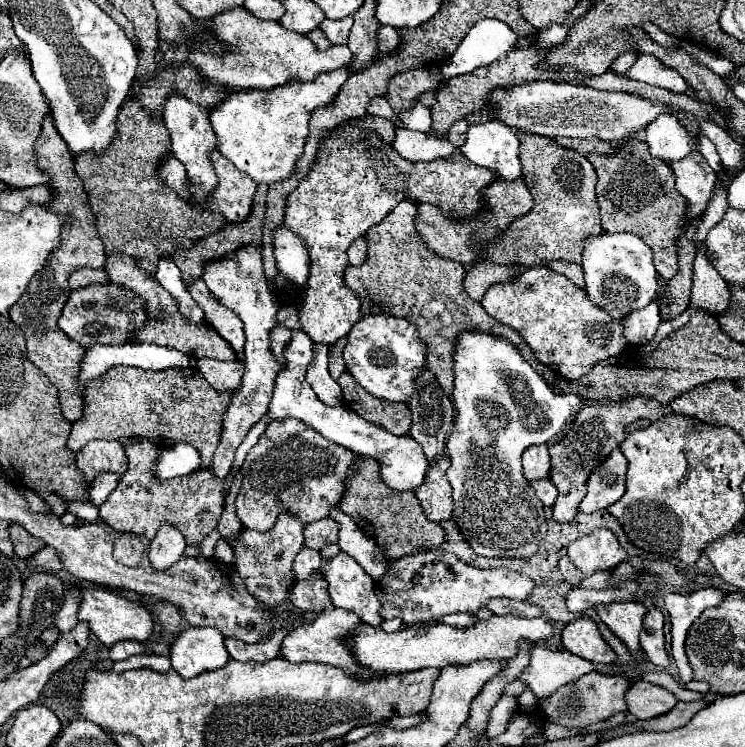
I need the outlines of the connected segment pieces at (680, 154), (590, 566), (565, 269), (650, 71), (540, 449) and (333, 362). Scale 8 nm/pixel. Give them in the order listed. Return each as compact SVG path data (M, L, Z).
M665 114L657 118L651 126L647 126L645 142L649 146L651 156L657 160L677 162L683 160L692 150L699 150L709 162L709 166L715 170L715 174L723 172L720 157L715 152L715 144L711 144L703 136L693 138L691 134L687 134L685 126L681 126L677 118L670 120Z
M599 528L591 532L591 536L571 542L567 558L575 564L577 570L583 572L583 576L591 576L597 570L613 570L619 562L625 560L625 550L619 546L613 532Z
M559 260L559 262L551 262L551 264L549 264L549 268L551 268L551 270L555 270L555 272L559 272L559 274L563 274L563 276L567 276L567 278L577 286L577 288L585 288L583 268L581 268L581 266Z
M639 54L637 62L631 66L631 70L627 70L625 76L631 80L651 84L651 86L667 88L671 92L681 92L681 94L687 92L687 82L679 76L679 72L661 64L651 54Z
M531 446L523 452L523 476L533 482L549 476L549 452L547 446Z
M347 338L339 340L335 346L331 346L331 352L329 352L329 372L333 378L339 378L345 368L343 368L343 358L341 358L341 350L343 350L343 344L347 344Z

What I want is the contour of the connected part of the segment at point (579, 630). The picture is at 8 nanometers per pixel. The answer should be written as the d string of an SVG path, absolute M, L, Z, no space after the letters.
M581 616L575 622L567 624L561 634L561 644L575 656L591 660L595 664L613 664L617 662L617 654L607 646L607 642L597 632L597 624Z

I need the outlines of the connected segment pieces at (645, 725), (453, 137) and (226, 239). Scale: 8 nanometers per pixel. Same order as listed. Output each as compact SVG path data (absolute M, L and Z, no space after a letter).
M699 700L699 702L679 702L671 712L659 716L659 718L651 718L647 722L635 722L641 730L675 730L675 728L681 728L685 726L699 710L707 708L707 700Z
M459 120L459 122L455 122L455 124L449 128L449 132L447 132L449 142L451 142L451 144L455 144L457 148L459 148L459 146L463 146L463 144L465 144L465 140L467 140L467 128L469 128L467 120Z
M257 184L257 192L255 192L255 196L253 196L251 214L249 214L243 222L225 224L219 232L197 240L197 244L193 244L191 248L179 248L179 250L175 250L175 252L171 254L171 260L179 266L185 284L187 284L189 280L201 278L203 266L205 266L207 262L211 262L211 260L215 260L215 258L223 258L225 254L231 254L233 250L237 250L237 248L241 248L241 246L247 246L247 244L259 246L259 244L261 244L261 226L263 226L263 218L265 218L265 196L267 196L267 184Z

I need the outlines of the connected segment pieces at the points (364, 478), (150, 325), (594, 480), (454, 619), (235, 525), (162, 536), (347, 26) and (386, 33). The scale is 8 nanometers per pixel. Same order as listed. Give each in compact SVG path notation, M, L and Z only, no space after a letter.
M359 456L359 468L355 468L355 480L347 484L347 492L339 504L339 510L349 514L363 532L367 532L383 550L387 560L399 560L401 556L415 554L423 548L439 548L445 542L445 532L437 522L427 520L421 504L413 492L391 492L379 480L379 468L375 460Z
M113 252L107 256L105 270L109 274L109 280L117 286L133 290L137 296L145 300L145 314L147 314L147 326L141 328L139 332L133 332L133 338L137 342L149 342L149 344L161 344L161 346L171 346L175 350L185 352L187 356L193 358L215 358L215 360L237 360L235 350L227 340L221 336L213 336L213 328L207 326L207 322L189 322L181 312L177 300L157 282L155 276L147 274L143 268L135 264L135 260L129 254Z
M615 450L587 482L587 496L581 502L581 512L593 514L615 504L625 494L627 458L621 450Z
M449 614L445 618L439 620L441 624L453 624L453 626L467 626L467 624L473 624L475 618L471 614Z
M237 472L233 482L231 482L231 488L229 488L229 492L225 496L223 516L221 516L219 524L217 524L217 530L219 530L223 540L231 540L233 536L237 536L243 530L243 524L241 524L237 512L235 512L235 498L237 498L239 490L241 490L241 472Z
M171 526L159 528L157 536L151 540L151 546L149 546L151 566L155 570L169 568L171 564L175 564L179 560L179 556L183 556L185 546L187 544L177 528L171 528Z
M351 16L345 20L329 20L325 18L319 28L325 32L331 44L347 44L347 36L351 30Z
M381 26L381 28L379 28L379 50L381 50L381 54L391 52L391 48L397 48L397 46L399 46L397 28Z

